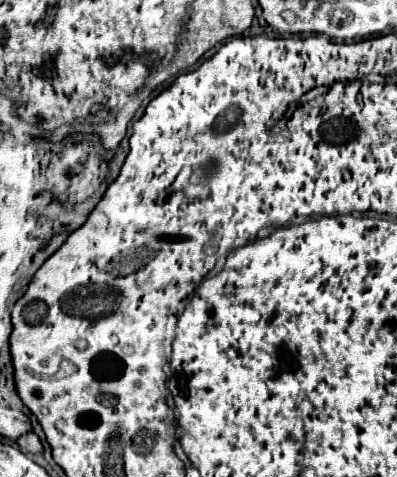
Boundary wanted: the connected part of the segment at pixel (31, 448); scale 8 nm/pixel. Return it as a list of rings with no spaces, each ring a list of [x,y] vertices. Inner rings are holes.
[[[34,432],[21,436],[17,443],[20,449],[25,453],[43,453],[43,445]]]

